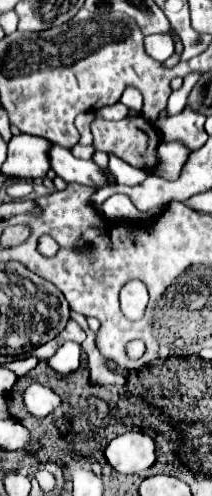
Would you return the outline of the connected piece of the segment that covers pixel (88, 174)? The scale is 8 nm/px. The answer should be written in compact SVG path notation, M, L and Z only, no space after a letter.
M53 144L49 156L51 156L51 168L67 184L77 182L77 184L83 184L83 186L89 186L95 190L99 190L103 186L113 186L113 182L107 178L107 174L93 160L79 160L71 154L69 148Z

